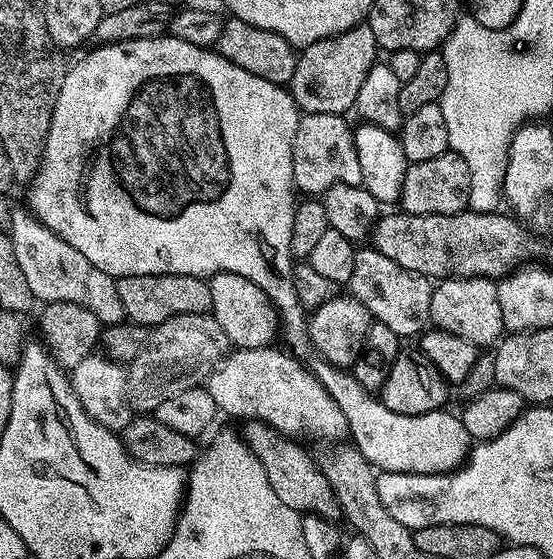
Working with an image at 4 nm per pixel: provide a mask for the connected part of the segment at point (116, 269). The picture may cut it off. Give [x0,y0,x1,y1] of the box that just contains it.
[27,33,311,356]

